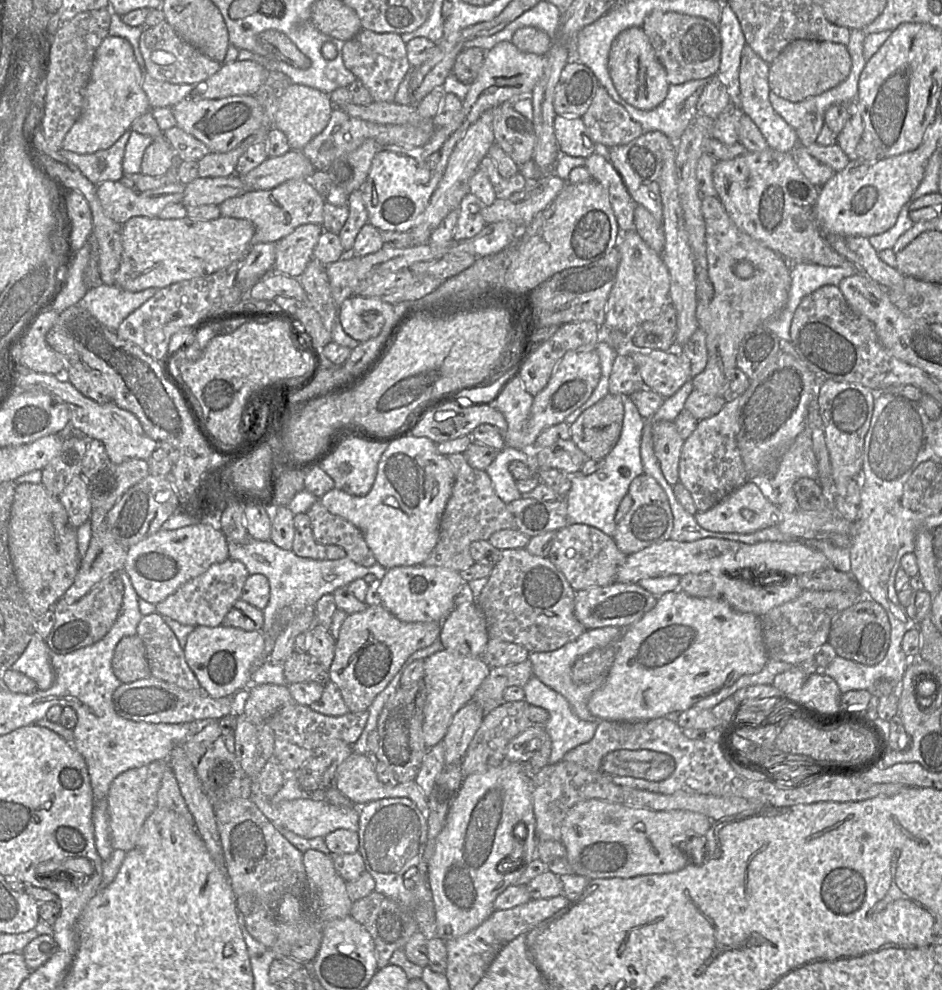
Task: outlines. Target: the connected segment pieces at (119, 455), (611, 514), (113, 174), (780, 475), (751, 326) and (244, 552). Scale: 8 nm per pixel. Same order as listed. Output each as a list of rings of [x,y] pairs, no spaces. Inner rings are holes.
[[[17,368],[15,390],[42,391],[56,401],[67,406],[70,423],[76,433],[88,439],[103,442],[106,453],[114,464],[121,464],[128,459],[148,460],[157,447],[157,442],[144,432],[137,417],[114,404],[99,404],[84,396],[68,380],[60,375],[50,375]]]
[[[625,397],[622,431],[615,447],[603,458],[602,466],[596,472],[571,476],[571,488],[565,496],[568,524],[586,524],[613,536],[620,502],[628,494],[633,479],[644,473],[640,446],[646,423],[647,420],[640,415],[636,405],[629,397]]]
[[[129,129],[112,146],[92,154],[77,154],[64,149],[60,149],[60,153],[96,186],[104,181],[119,181],[124,175],[122,161],[130,133]]]
[[[806,427],[794,440],[791,446],[779,461],[778,468],[773,475],[761,475],[751,479],[761,491],[774,503],[781,511],[796,512],[807,511],[798,505],[795,493],[793,491],[794,483],[800,478],[817,479],[819,469],[817,459],[813,451],[811,430]]]
[[[701,194],[708,276],[714,293],[709,303],[697,303],[696,319],[699,329],[706,335],[707,365],[690,381],[698,391],[727,398],[730,396],[730,376],[736,368],[736,356],[741,340],[746,334],[777,317],[787,302],[791,264],[739,229],[717,196]],[[740,261],[753,264],[755,272],[752,277],[741,279],[735,274],[734,267]]]
[[[254,538],[245,543],[228,542],[229,558],[241,562],[248,573],[262,574],[269,582],[270,595],[266,607],[263,609],[263,627],[261,632],[265,636],[274,625],[278,612],[289,605],[314,606],[325,594],[332,594],[336,589],[347,586],[352,581],[373,574],[376,579],[383,579],[387,569],[379,563],[371,567],[356,564],[350,558],[338,560],[313,560],[297,556],[292,550],[283,550],[270,540],[260,541]]]

